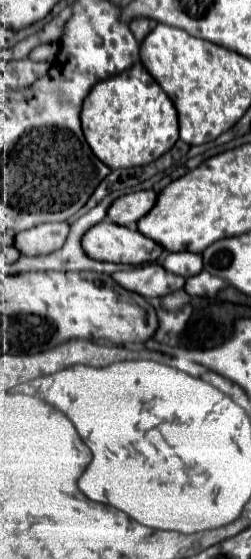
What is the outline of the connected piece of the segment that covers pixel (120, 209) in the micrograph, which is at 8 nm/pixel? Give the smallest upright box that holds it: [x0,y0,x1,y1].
[106,190,156,228]

